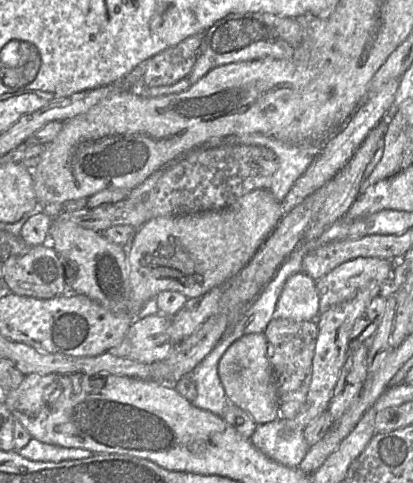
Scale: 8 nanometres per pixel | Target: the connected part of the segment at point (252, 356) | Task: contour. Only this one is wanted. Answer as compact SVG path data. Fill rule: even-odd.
M264 332L247 334L233 342L219 360L218 375L227 399L247 412L257 425L280 416L276 381L267 356Z

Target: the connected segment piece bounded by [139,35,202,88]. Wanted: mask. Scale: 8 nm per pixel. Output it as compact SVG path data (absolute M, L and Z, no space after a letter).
M192 35L139 64L144 65L143 85L171 85L187 77L195 64L202 35Z

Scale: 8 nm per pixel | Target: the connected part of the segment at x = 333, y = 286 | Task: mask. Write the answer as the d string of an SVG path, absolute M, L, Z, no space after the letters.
M357 257L339 264L323 277L316 280L319 315L326 312L333 305L349 300L358 290L365 287L372 280L376 280L379 284L388 283L394 267L395 261L379 257Z

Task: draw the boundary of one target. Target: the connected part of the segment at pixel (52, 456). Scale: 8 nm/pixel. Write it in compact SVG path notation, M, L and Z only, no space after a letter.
M31 438L27 445L20 449L19 454L31 461L61 462L65 460L79 460L91 457L94 453L81 448L65 448L47 444Z

